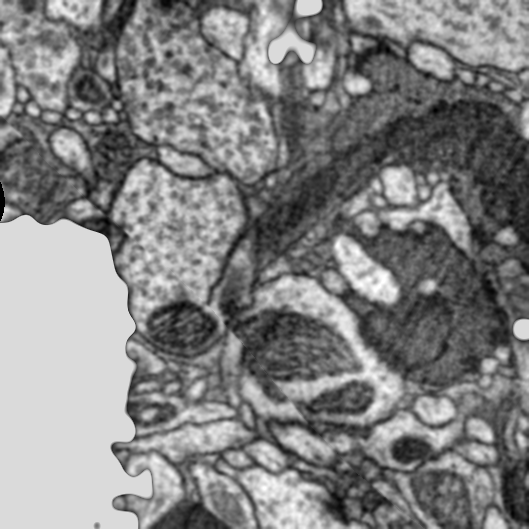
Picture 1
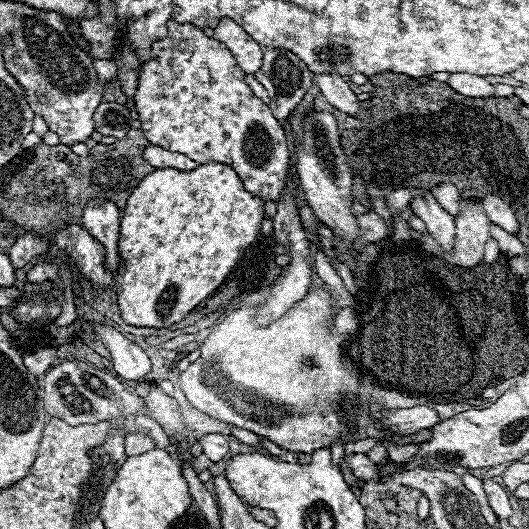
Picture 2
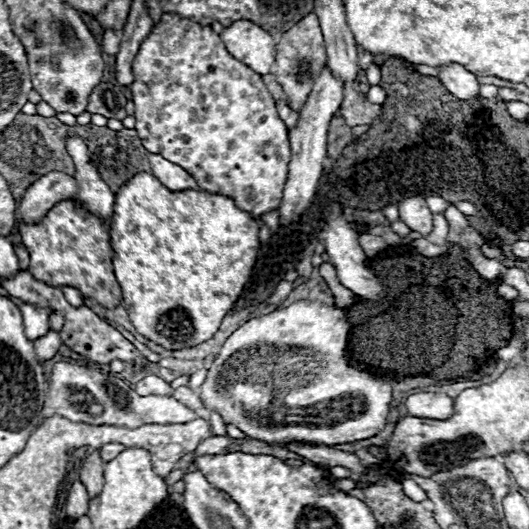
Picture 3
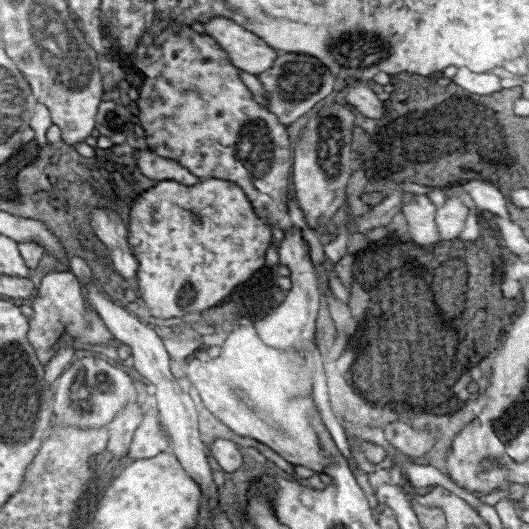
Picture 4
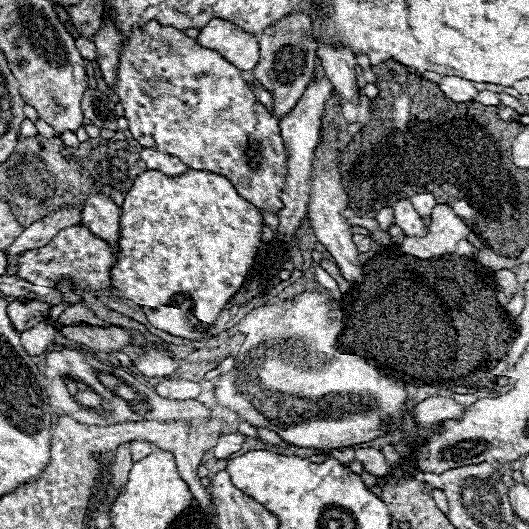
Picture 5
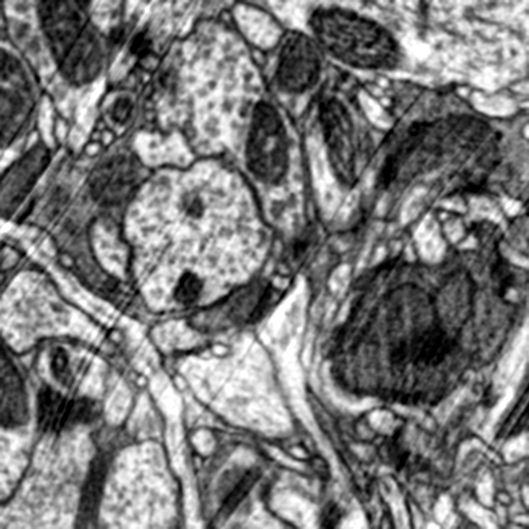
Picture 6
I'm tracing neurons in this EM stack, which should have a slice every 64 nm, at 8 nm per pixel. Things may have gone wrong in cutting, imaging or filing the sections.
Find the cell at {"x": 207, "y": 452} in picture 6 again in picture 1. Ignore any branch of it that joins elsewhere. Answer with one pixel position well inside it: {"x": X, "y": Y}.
{"x": 267, "y": 455}

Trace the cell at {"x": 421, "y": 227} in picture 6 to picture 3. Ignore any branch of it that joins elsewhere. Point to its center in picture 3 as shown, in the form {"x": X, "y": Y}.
{"x": 414, "y": 212}

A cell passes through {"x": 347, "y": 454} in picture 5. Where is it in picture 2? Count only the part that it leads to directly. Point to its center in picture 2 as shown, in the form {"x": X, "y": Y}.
{"x": 362, "y": 467}

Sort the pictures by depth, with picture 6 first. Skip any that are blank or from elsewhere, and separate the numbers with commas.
6, 4, 2, 5, 3, 1

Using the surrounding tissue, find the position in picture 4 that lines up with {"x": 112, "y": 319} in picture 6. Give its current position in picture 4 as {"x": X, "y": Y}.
{"x": 128, "y": 325}

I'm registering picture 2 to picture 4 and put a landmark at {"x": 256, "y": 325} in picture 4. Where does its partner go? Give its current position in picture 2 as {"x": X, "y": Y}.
{"x": 244, "y": 313}

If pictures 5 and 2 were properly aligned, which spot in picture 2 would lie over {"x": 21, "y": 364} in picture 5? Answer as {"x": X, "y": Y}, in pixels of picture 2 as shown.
{"x": 24, "y": 380}

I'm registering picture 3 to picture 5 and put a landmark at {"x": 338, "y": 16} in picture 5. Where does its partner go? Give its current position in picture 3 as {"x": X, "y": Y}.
{"x": 346, "y": 25}

